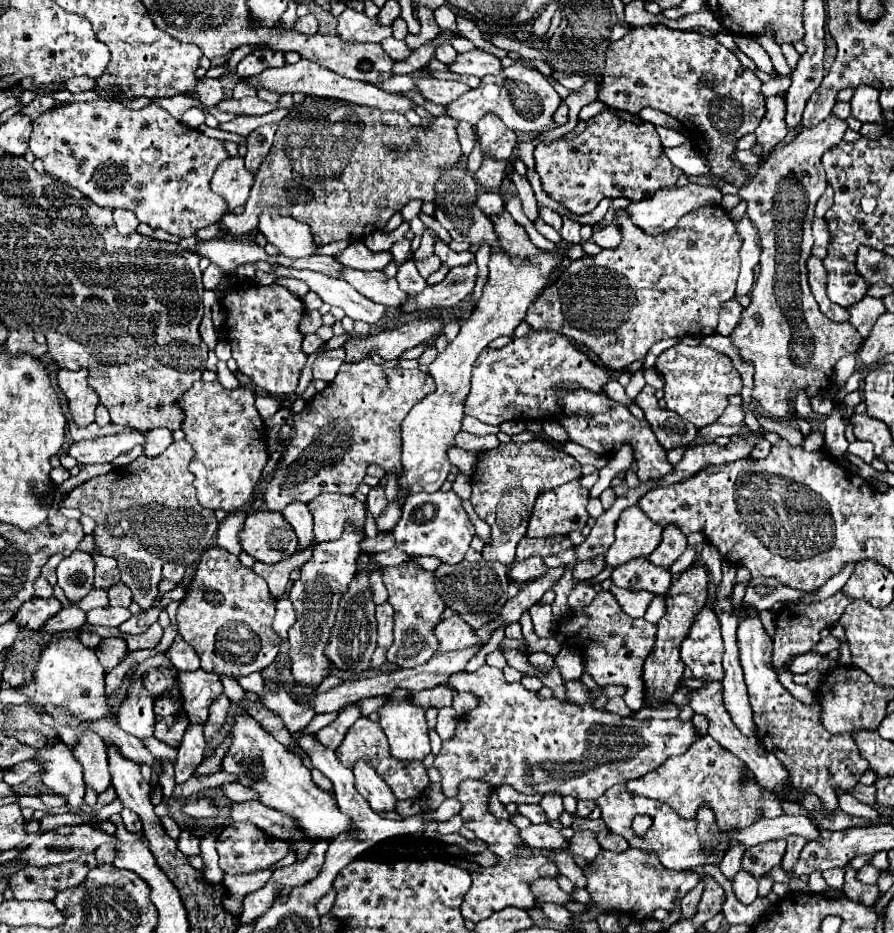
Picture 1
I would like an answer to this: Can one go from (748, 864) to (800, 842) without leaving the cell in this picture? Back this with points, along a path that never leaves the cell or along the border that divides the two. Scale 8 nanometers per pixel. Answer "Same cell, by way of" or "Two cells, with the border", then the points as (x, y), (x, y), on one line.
Two cells, with the border (780, 865), (782, 863), (786, 851), (786, 840)

